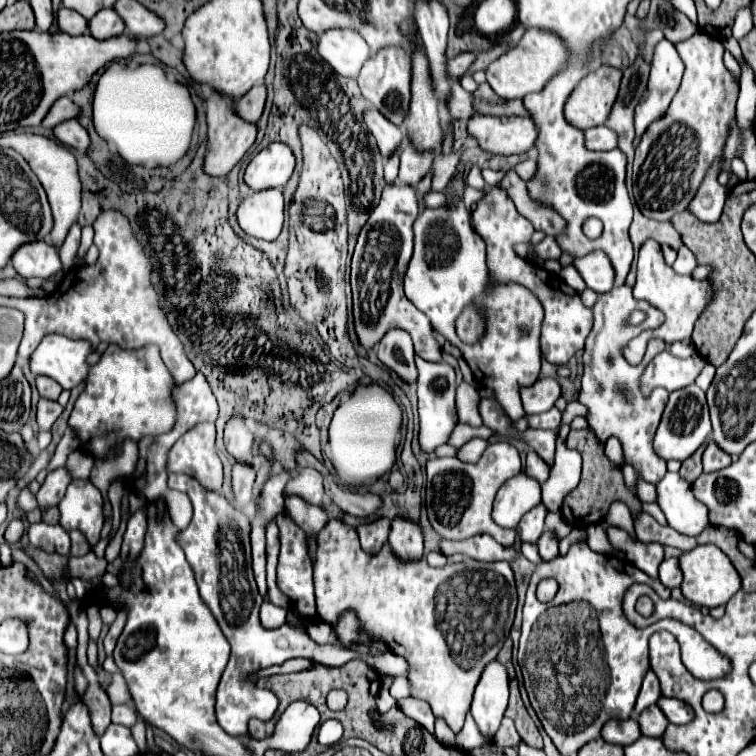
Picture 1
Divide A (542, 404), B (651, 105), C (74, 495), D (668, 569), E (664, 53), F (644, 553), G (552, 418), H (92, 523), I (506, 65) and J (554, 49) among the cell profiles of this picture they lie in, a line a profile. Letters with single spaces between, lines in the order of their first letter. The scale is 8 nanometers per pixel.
A
B E
C H
D
F
G
I J

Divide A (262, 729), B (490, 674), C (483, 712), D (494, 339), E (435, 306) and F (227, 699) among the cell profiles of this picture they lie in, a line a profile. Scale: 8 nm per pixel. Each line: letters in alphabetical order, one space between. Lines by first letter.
A
B C
D E
F

